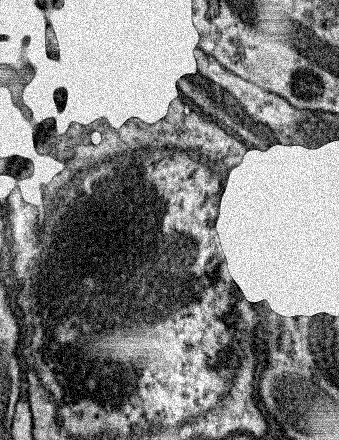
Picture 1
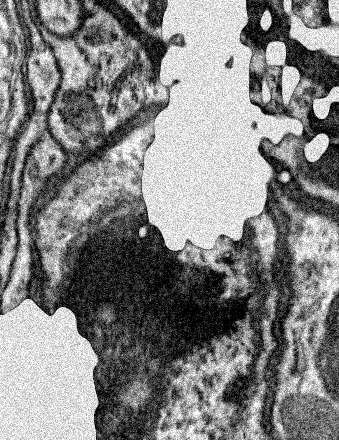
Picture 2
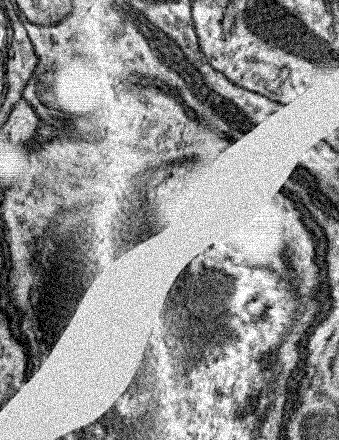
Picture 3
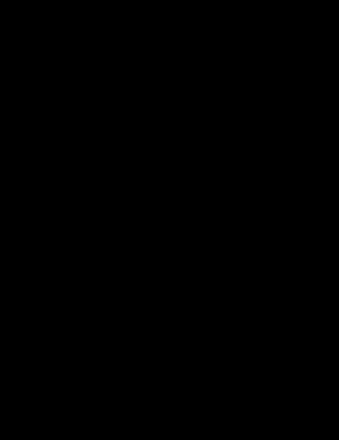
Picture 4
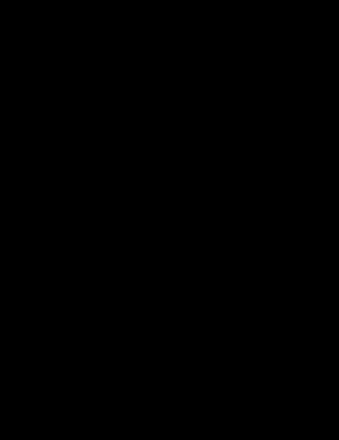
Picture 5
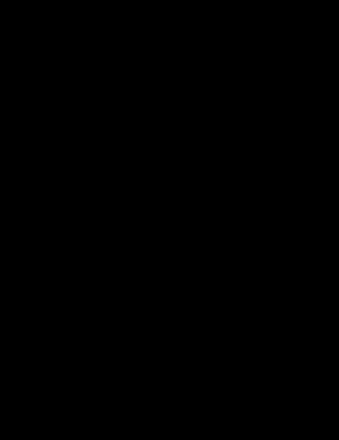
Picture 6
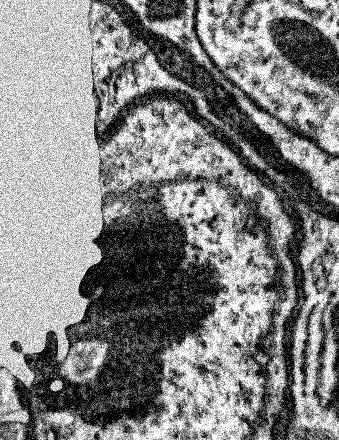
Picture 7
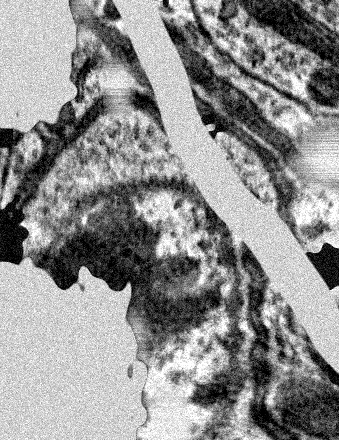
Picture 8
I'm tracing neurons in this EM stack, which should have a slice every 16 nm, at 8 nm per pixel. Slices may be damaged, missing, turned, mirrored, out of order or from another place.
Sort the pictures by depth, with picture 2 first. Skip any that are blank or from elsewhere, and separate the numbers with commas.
2, 8, 1, 3, 7

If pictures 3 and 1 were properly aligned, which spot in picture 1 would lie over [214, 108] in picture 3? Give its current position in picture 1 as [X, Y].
[215, 98]

